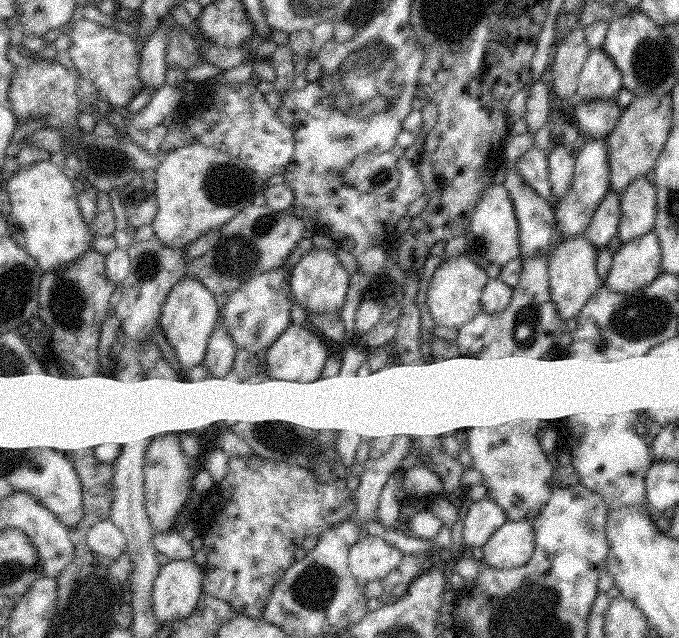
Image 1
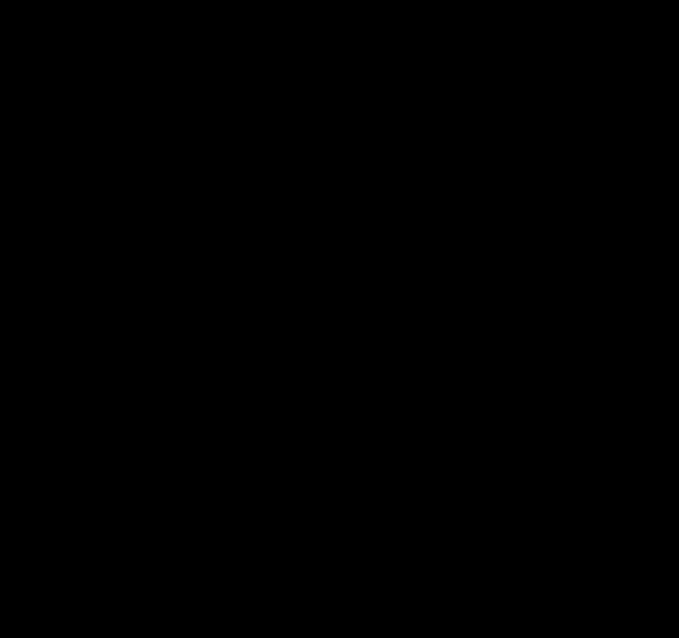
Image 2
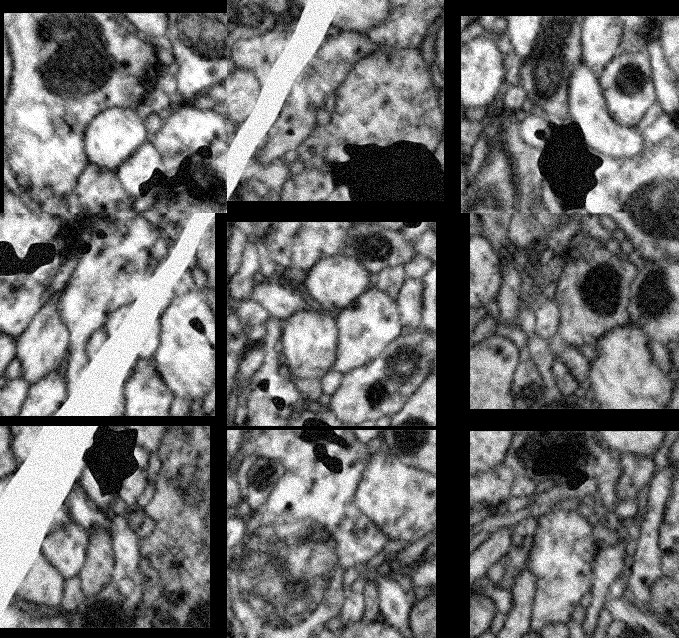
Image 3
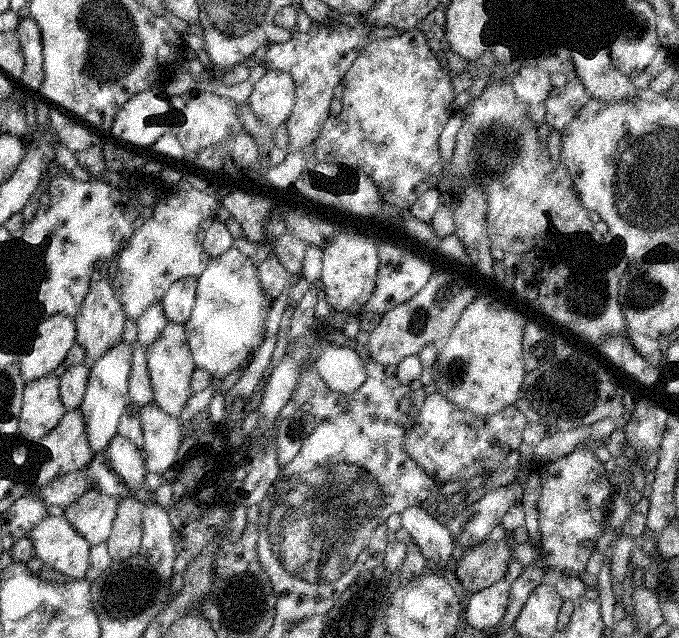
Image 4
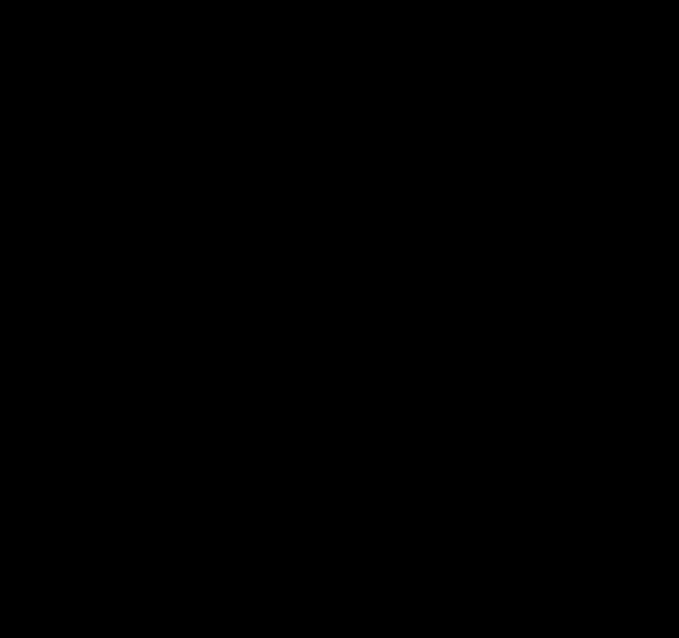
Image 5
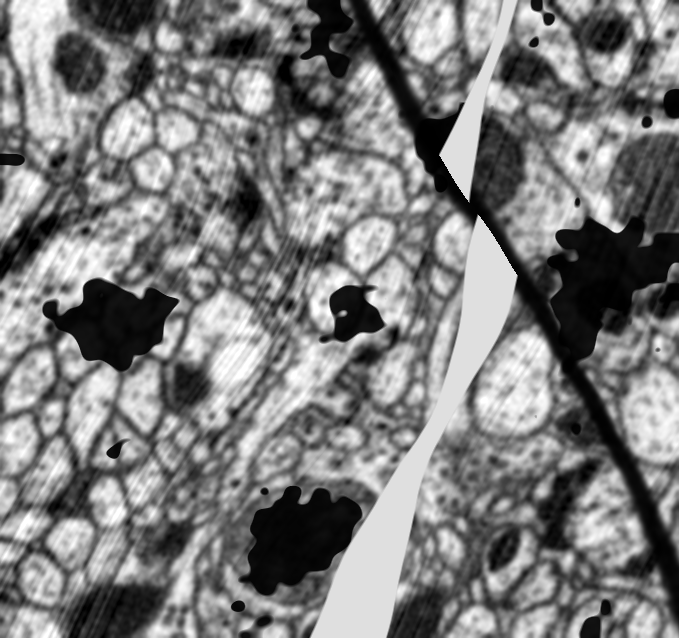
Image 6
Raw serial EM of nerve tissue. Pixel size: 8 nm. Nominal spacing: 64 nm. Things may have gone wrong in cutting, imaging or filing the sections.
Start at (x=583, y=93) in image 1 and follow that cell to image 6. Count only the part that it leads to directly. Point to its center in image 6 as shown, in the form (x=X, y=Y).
(x=70, y=541)

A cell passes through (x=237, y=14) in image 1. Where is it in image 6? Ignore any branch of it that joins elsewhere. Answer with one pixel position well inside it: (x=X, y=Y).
(x=537, y=587)

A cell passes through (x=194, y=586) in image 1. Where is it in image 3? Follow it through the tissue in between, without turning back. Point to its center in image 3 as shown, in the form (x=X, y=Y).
(x=477, y=75)

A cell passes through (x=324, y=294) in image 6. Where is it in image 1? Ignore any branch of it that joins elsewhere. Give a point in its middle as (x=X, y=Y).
(x=319, y=283)

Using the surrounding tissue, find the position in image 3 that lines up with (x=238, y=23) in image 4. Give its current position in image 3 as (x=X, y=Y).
(x=216, y=45)

